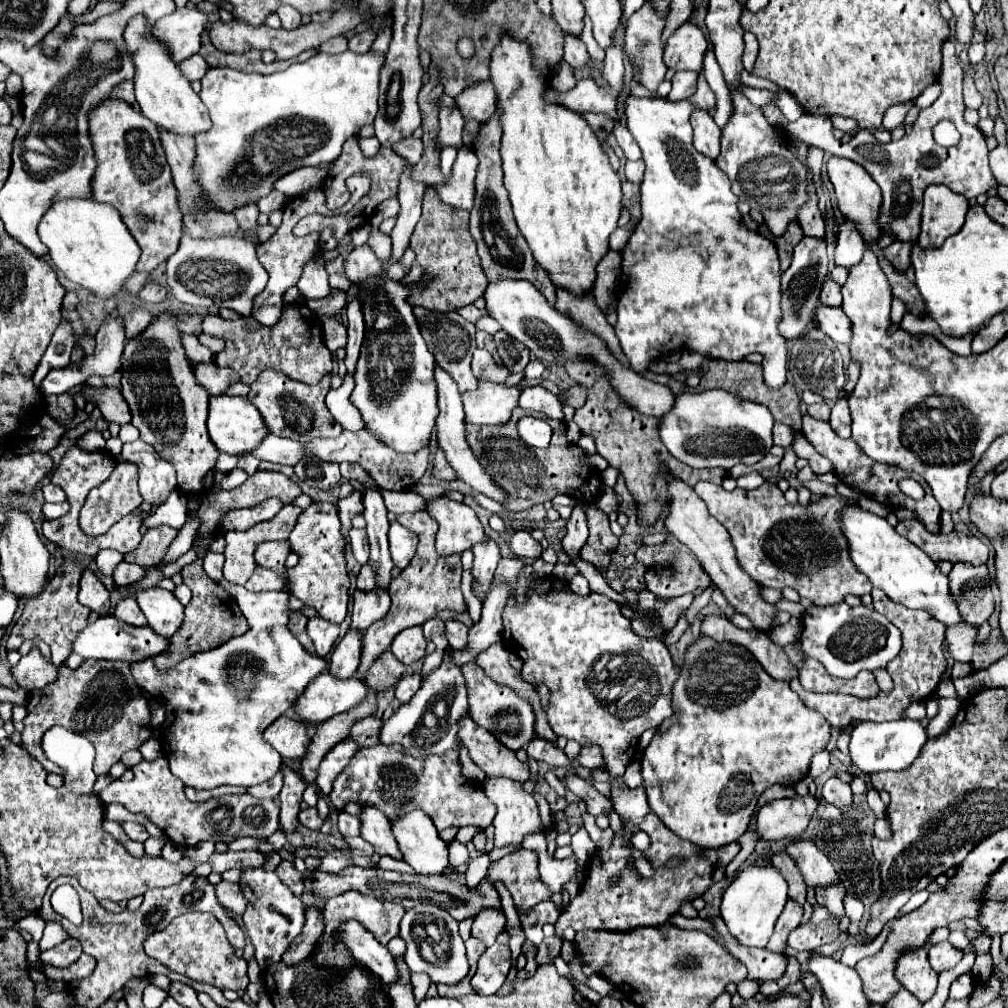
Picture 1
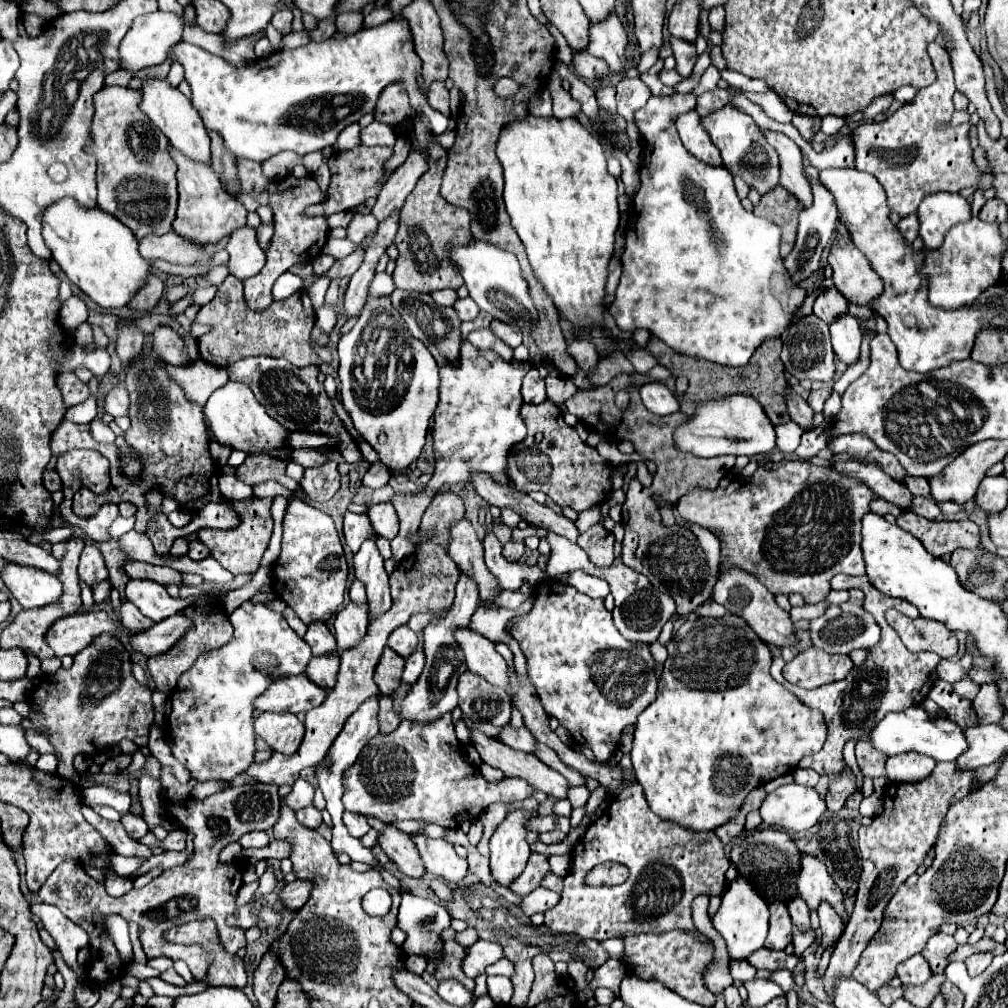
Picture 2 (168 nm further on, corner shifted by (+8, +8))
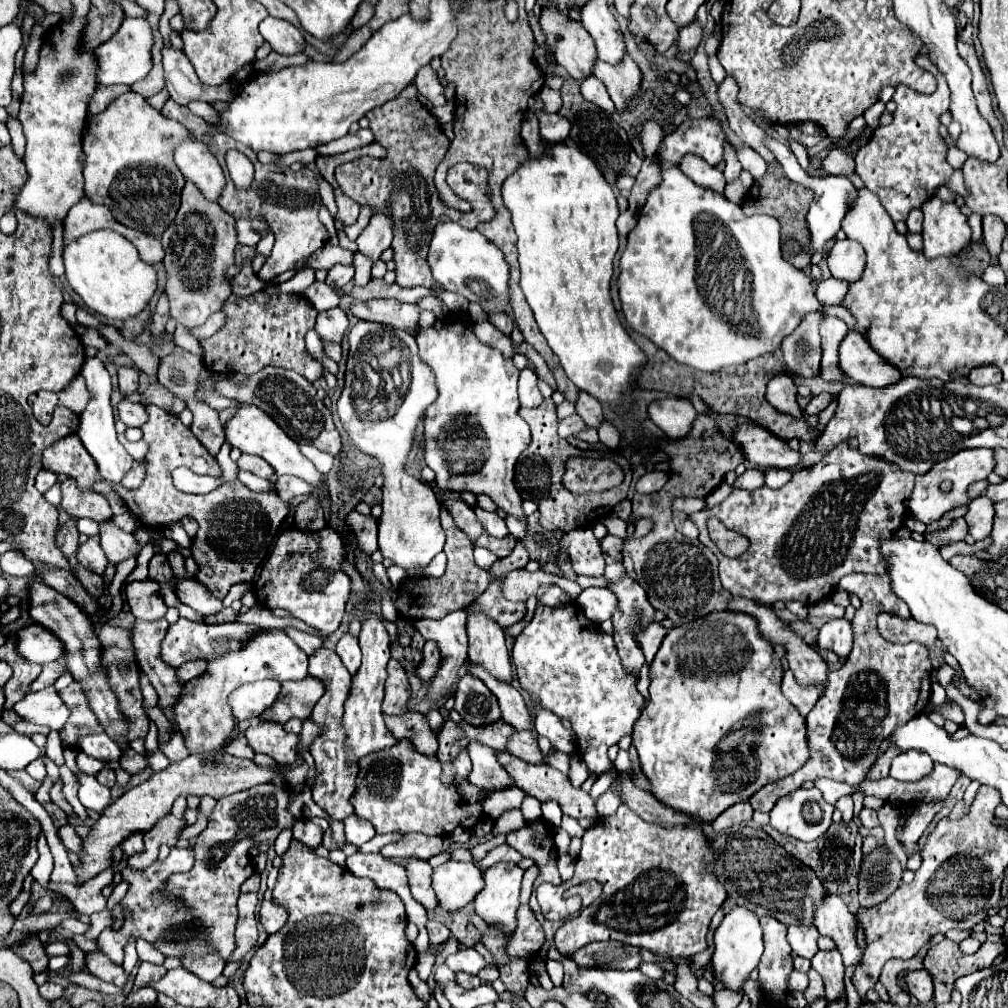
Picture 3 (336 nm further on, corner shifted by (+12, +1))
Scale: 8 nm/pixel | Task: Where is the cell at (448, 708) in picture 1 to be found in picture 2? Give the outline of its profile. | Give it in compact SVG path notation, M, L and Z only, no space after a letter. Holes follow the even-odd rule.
M461 572L455 592L457 594L455 594L455 602L451 606L451 612L445 618L435 620L425 628L425 646L423 646L425 668L423 668L419 680L411 686L411 690L401 700L401 708L399 708L401 720L409 720L415 724L429 724L429 722L435 722L457 708L455 686L457 686L457 678L467 670L467 666L463 664L463 652L459 652L459 646L455 644L453 632L455 632L455 628L459 628L459 624L469 626L469 618L475 612L477 600L479 600L477 582L469 574Z

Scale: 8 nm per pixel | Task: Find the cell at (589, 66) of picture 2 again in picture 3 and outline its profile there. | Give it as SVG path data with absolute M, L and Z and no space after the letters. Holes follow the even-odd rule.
M587 77L583 83L581 83L581 93L587 101L599 105L603 111L607 113L615 113L615 105L611 103L611 97L607 95L607 89L603 87L603 83L599 83L599 79L595 77Z

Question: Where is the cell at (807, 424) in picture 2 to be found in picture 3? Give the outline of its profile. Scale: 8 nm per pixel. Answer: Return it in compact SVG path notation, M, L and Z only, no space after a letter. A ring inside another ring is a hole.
M779 373L779 375L775 375L775 377L769 379L765 397L779 411L795 415L795 417L801 417L801 409L799 409L799 405L795 401L797 387L795 387L793 379L787 373Z

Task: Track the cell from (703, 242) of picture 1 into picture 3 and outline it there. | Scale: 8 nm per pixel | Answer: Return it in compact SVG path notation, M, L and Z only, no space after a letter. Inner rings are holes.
M659 161L659 165L663 181L651 191L647 203L641 207L639 223L629 233L627 249L621 255L621 273L617 281L627 323L667 351L677 363L699 371L741 365L759 355L777 351L781 341L797 329L801 319L819 309L811 277L781 257L779 221L771 215L747 217L741 207L731 203L725 195L715 195L713 191L691 183L691 179L673 163ZM729 303L735 307L733 313L727 313ZM729 315L737 315L737 321L733 323Z

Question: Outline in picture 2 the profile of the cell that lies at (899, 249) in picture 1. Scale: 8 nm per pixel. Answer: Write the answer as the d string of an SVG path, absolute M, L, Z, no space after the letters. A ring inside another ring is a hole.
M911 214L907 218L903 218L899 224L897 224L897 230L901 232L903 240L907 244L911 244L915 238L917 238L917 230L919 230L919 220L917 220L917 214Z

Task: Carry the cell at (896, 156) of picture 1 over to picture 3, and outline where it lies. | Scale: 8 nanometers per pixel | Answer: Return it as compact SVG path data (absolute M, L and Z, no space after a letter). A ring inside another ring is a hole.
M923 53L915 57L915 63L935 75L937 91L923 95L911 87L899 85L893 95L893 101L897 103L893 123L887 127L877 127L871 139L855 155L855 173L865 181L865 187L879 197L893 221L905 221L909 211L921 207L929 197L933 197L935 189L945 185L953 173L953 167L945 161L947 145L937 131L941 125L939 115L949 107L947 81Z

